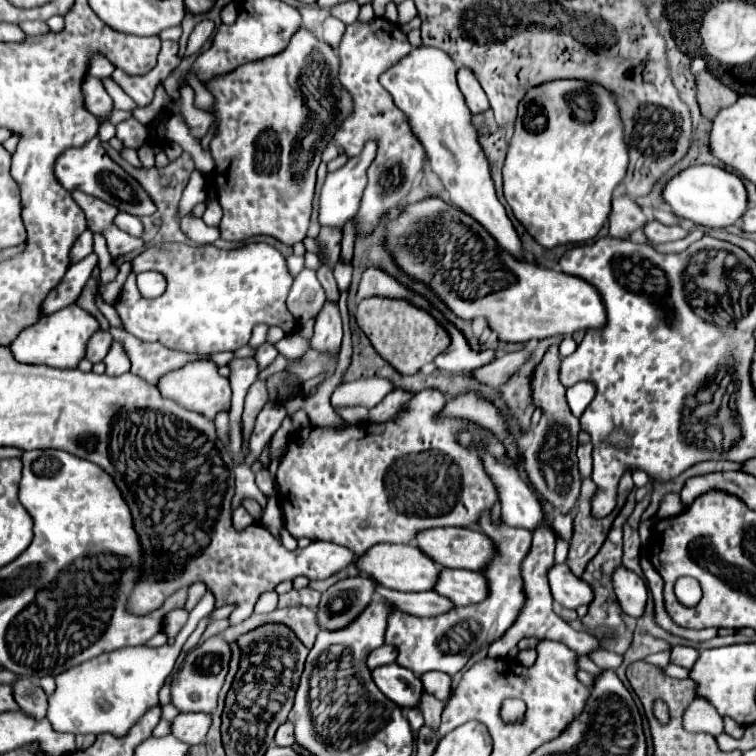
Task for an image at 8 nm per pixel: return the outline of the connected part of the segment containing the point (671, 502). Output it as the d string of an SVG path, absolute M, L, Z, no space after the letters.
M668 495L668 497L662 501L662 505L660 505L658 517L660 517L660 519L668 519L668 517L672 517L672 515L678 515L680 511L684 511L682 505L680 505L680 499L678 499L676 495Z

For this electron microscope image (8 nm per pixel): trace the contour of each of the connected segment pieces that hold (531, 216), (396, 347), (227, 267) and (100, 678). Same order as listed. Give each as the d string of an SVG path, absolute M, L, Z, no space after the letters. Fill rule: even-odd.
M554 79L530 87L518 105L514 135L508 145L502 167L504 197L516 219L542 245L580 243L598 235L608 213L616 185L624 179L628 167L628 149L616 95L600 83L584 79Z
M368 297L358 303L356 309L358 327L366 333L376 353L382 355L398 373L413 375L420 367L434 361L436 355L444 352L450 345L448 331L424 309L416 307L408 299L390 299L390 297Z
M160 243L144 249L132 259L132 271L120 293L116 311L134 337L142 341L158 341L170 349L186 353L218 353L236 351L248 345L252 329L260 323L268 327L280 327L286 335L296 333L298 321L286 307L286 295L292 285L286 259L278 249L268 243L250 243L232 251L218 249L214 245L188 245L188 243ZM142 271L160 271L166 275L168 287L164 295L156 299L144 299L136 287L136 275Z
M206 591L200 603L189 613L188 620L172 645L162 647L124 647L102 653L82 665L76 665L56 677L56 691L48 699L48 721L56 731L64 733L114 733L118 737L144 715L148 707L158 705L158 691L172 673L176 657L189 635L196 629L200 617L215 608L214 593Z

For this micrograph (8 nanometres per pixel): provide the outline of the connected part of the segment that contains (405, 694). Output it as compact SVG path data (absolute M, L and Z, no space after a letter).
M396 663L382 665L372 671L372 677L378 689L388 699L398 703L402 709L414 709L420 705L420 697L424 695L424 685L406 667L400 667Z

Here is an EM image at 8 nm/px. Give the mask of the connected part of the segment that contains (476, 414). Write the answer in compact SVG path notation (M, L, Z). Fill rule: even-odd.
M466 393L466 395L454 397L452 401L448 401L444 415L468 417L474 423L488 427L498 437L504 437L504 431L506 431L504 419L498 415L496 407L492 407L488 401L480 399L478 393Z

